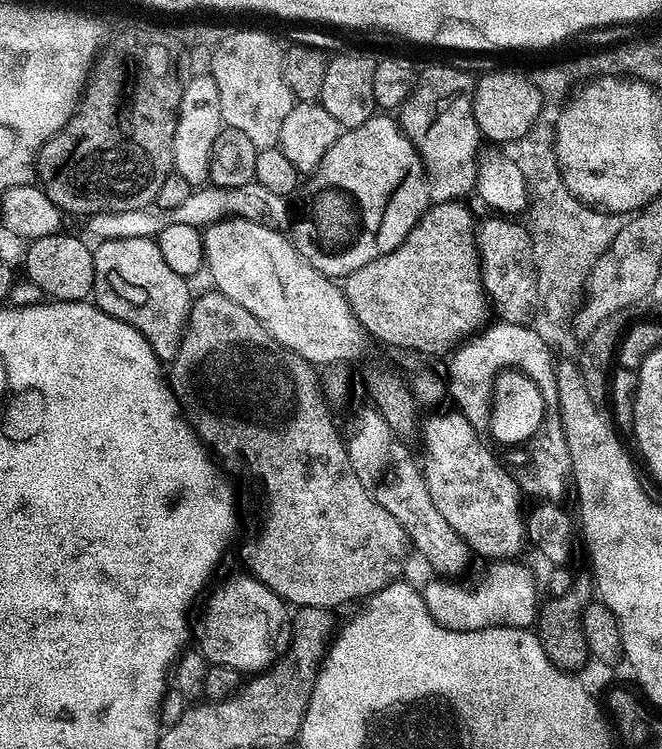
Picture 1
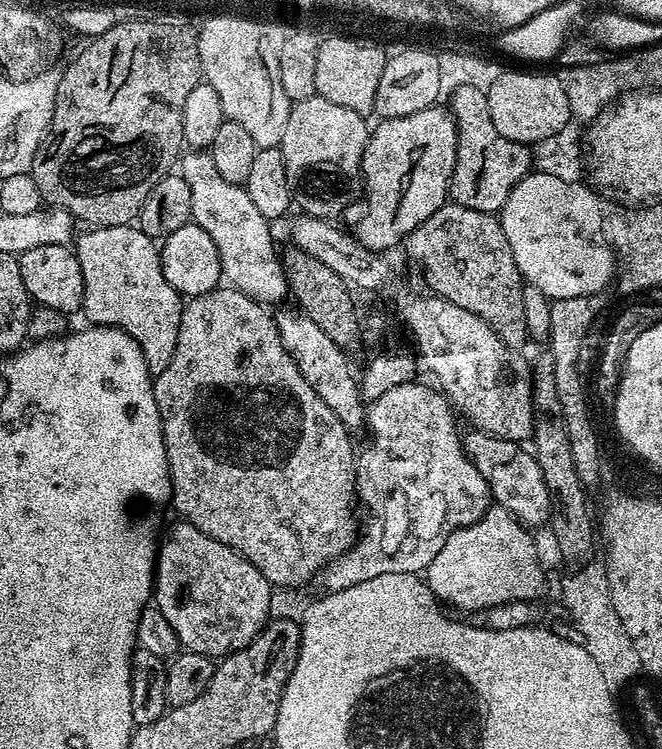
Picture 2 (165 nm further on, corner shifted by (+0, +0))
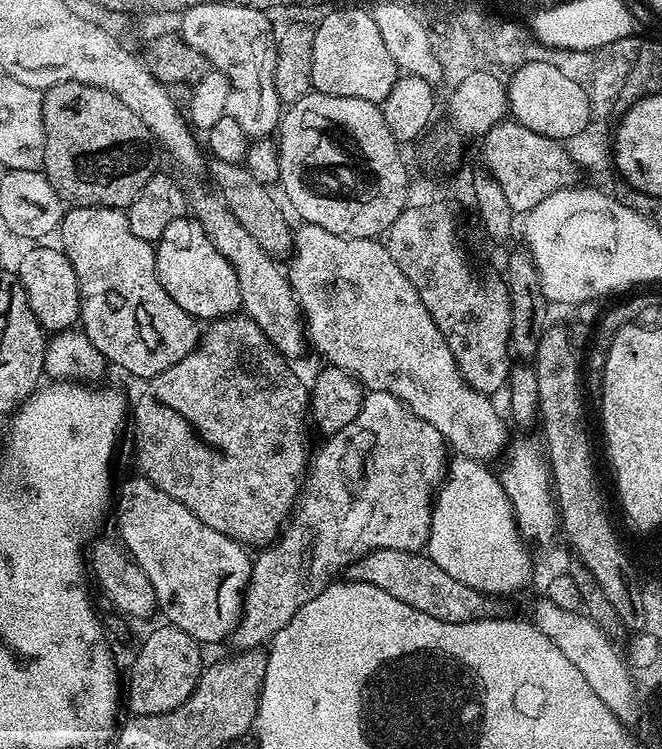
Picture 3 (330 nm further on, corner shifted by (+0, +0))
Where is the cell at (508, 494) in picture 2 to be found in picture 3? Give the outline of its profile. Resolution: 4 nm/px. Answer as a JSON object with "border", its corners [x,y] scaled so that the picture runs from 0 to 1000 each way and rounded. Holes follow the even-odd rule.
{"border":[[[455,298],[452,303],[444,310],[432,367],[447,389],[447,399],[453,402],[470,463],[483,469],[489,483],[529,498],[551,519],[582,523],[606,534],[621,550],[631,553],[631,558],[650,563],[650,569],[668,579],[671,591],[684,605],[727,617],[743,617],[748,609],[760,610],[770,591],[766,563],[755,557],[739,530],[711,518],[698,505],[686,473],[680,473],[674,451],[668,451],[668,441],[656,435],[650,414],[637,409],[631,387],[619,371],[601,360],[585,330],[568,318],[523,318],[498,312],[498,307],[486,307],[486,302],[473,299]]]}

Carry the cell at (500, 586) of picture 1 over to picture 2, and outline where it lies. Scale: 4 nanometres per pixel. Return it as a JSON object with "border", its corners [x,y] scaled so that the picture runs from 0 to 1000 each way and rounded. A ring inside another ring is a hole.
{"border":[[[754,676],[739,677],[736,684],[702,705],[687,705],[668,724],[668,734],[656,740],[656,750],[644,761],[647,786],[659,794],[659,800],[672,808],[684,806],[705,820],[728,816],[731,812],[752,809],[755,805],[805,801],[822,789],[823,760],[816,758],[816,742],[810,738],[810,726],[796,704],[778,694],[764,680]]]}

